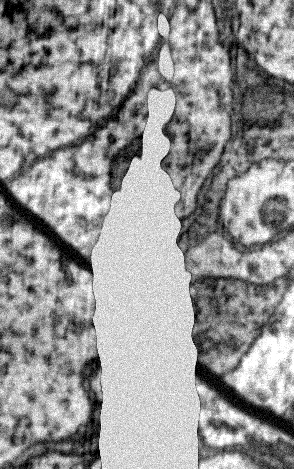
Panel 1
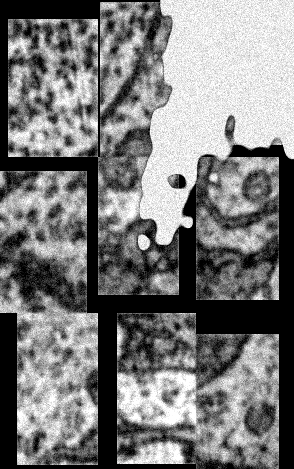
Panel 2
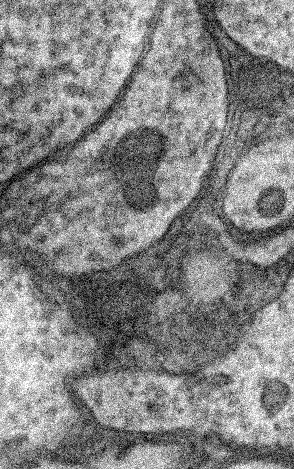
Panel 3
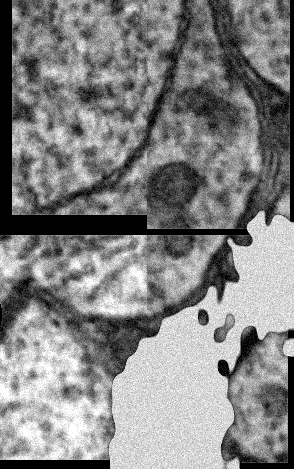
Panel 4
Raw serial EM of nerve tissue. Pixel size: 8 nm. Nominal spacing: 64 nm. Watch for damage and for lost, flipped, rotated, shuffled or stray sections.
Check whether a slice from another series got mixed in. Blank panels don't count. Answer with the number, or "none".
none

